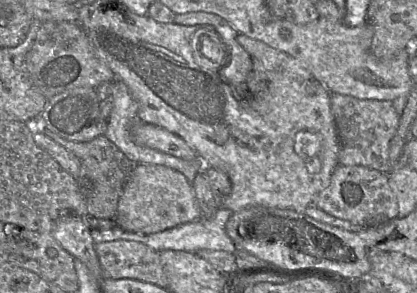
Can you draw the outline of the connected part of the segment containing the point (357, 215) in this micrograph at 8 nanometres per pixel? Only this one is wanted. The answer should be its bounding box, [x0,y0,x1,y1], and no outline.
[311,165,398,227]

